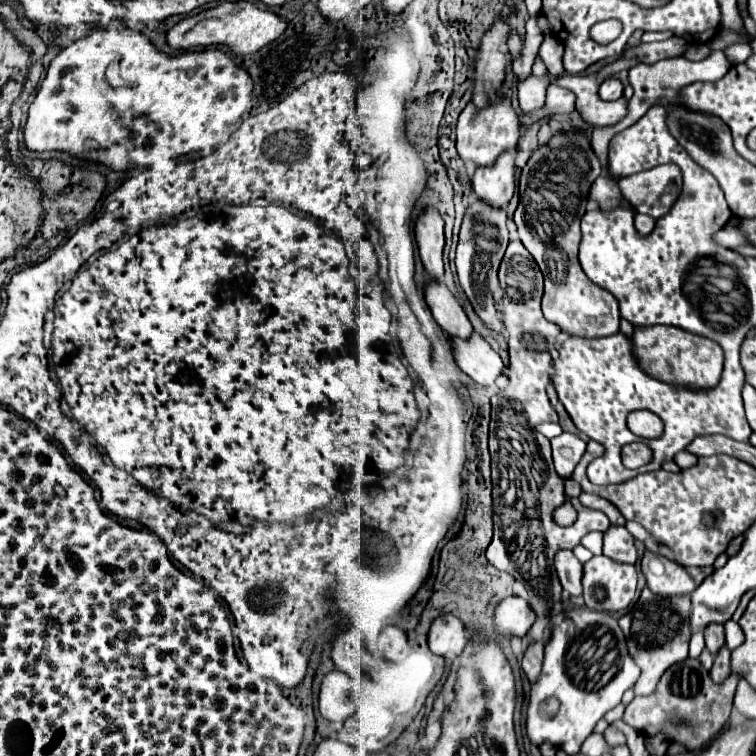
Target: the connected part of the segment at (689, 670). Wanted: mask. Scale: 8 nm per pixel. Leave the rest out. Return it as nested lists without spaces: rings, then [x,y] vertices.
[[[686,658],[672,664],[662,674],[650,696],[634,696],[634,700],[626,706],[622,720],[642,736],[654,736],[664,730],[668,740],[680,742],[682,746],[686,744],[690,750],[702,750],[728,722],[738,680],[740,676],[730,674],[722,684],[714,684],[698,658]]]

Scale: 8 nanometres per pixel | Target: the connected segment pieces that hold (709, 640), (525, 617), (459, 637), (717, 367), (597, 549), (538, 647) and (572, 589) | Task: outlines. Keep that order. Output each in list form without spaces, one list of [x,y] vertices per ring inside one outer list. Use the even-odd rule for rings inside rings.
[[[708,624],[708,628],[704,630],[704,640],[706,640],[706,648],[716,654],[720,646],[724,646],[724,626],[720,624]]]
[[[510,596],[496,606],[496,630],[502,636],[524,636],[534,624],[534,610],[524,598]]]
[[[444,614],[432,622],[432,626],[428,630],[428,646],[434,654],[458,656],[458,654],[462,654],[466,644],[468,644],[466,628],[456,616]]]
[[[648,326],[634,330],[632,344],[640,368],[644,368],[644,372],[656,380],[690,390],[708,390],[714,388],[720,380],[724,352],[716,342],[704,336],[688,334],[686,330],[676,326]]]
[[[590,532],[582,538],[582,544],[592,552],[592,554],[602,554],[602,532]]]
[[[536,640],[532,642],[526,652],[524,652],[524,658],[520,662],[524,674],[528,676],[528,680],[536,680],[536,676],[540,674],[540,668],[542,668],[542,660],[544,660],[544,642]]]
[[[558,550],[554,556],[554,566],[562,582],[562,588],[570,596],[580,596],[582,594],[582,564],[572,554],[572,550]]]

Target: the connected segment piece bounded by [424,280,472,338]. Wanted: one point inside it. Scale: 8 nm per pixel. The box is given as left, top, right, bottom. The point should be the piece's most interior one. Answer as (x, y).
(447, 312)

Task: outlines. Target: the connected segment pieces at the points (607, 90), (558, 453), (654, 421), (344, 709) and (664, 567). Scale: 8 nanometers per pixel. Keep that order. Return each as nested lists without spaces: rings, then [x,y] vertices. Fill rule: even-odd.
[[[608,78],[602,86],[600,86],[600,98],[602,100],[618,100],[624,92],[624,86],[618,78]]]
[[[562,432],[560,436],[552,438],[550,442],[552,442],[552,452],[554,452],[556,472],[562,478],[570,478],[586,450],[586,442],[570,432]]]
[[[648,410],[630,412],[628,414],[628,428],[640,438],[658,438],[662,436],[664,424],[656,414]]]
[[[332,670],[322,678],[318,696],[318,710],[322,718],[330,722],[344,722],[354,714],[354,706],[348,698],[350,688],[350,678],[340,670]]]
[[[646,550],[642,558],[642,574],[646,576],[648,588],[662,596],[690,594],[696,588],[684,566],[650,550]]]

